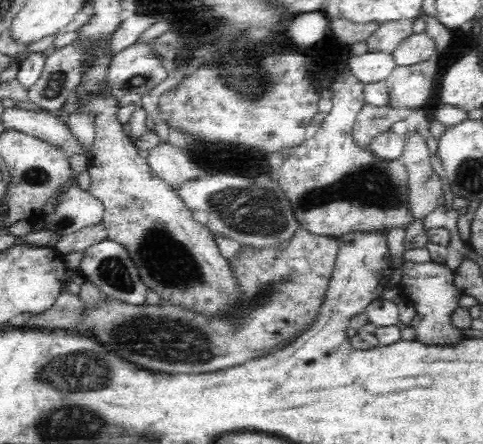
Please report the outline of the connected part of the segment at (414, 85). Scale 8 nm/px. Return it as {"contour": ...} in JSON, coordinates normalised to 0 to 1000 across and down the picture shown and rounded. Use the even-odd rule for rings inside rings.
{"contour":[[[905,124],[857,149],[822,149],[797,180],[807,243],[882,241],[907,167]]]}

